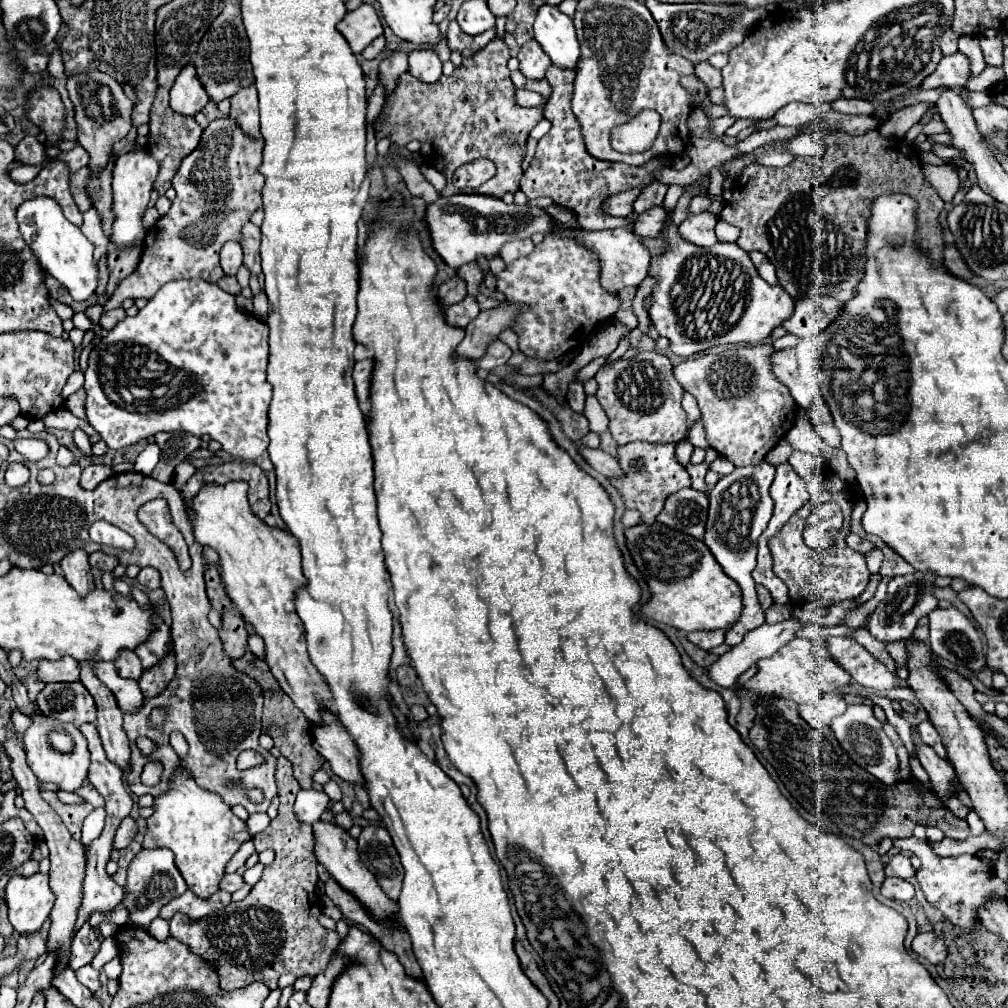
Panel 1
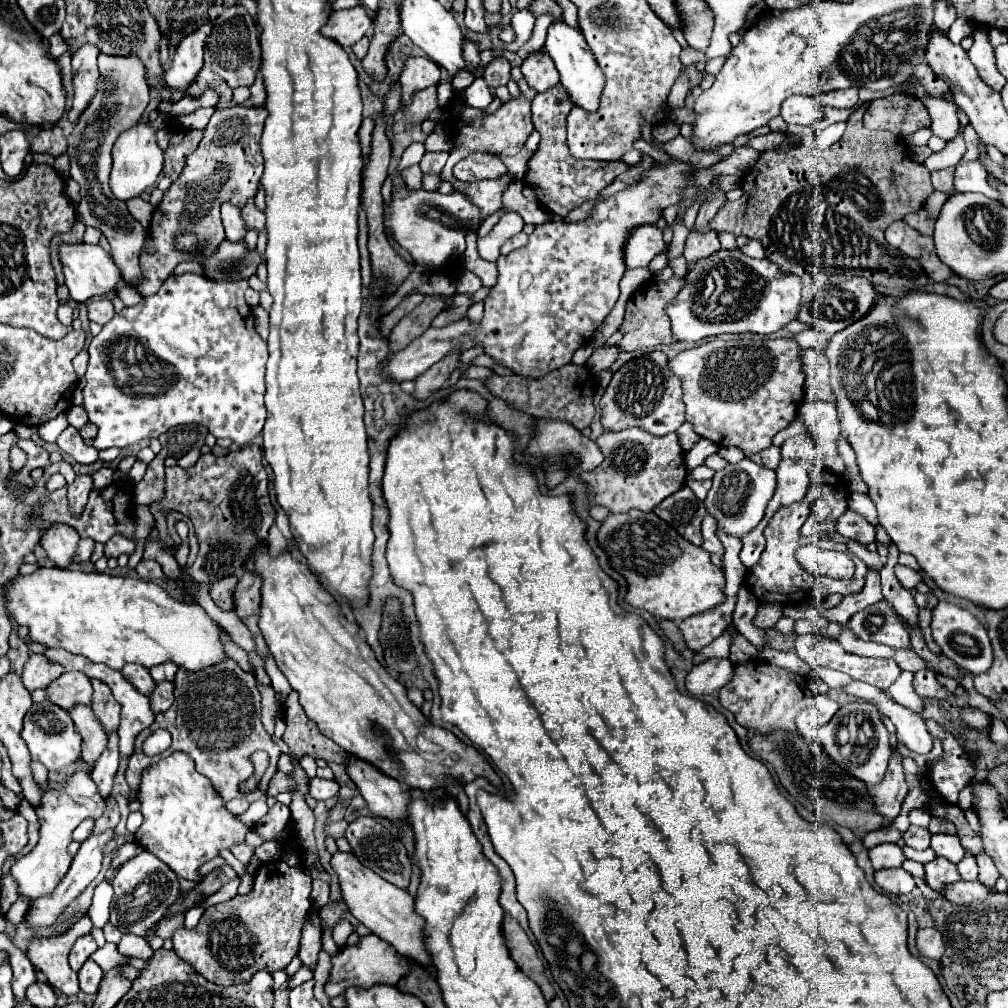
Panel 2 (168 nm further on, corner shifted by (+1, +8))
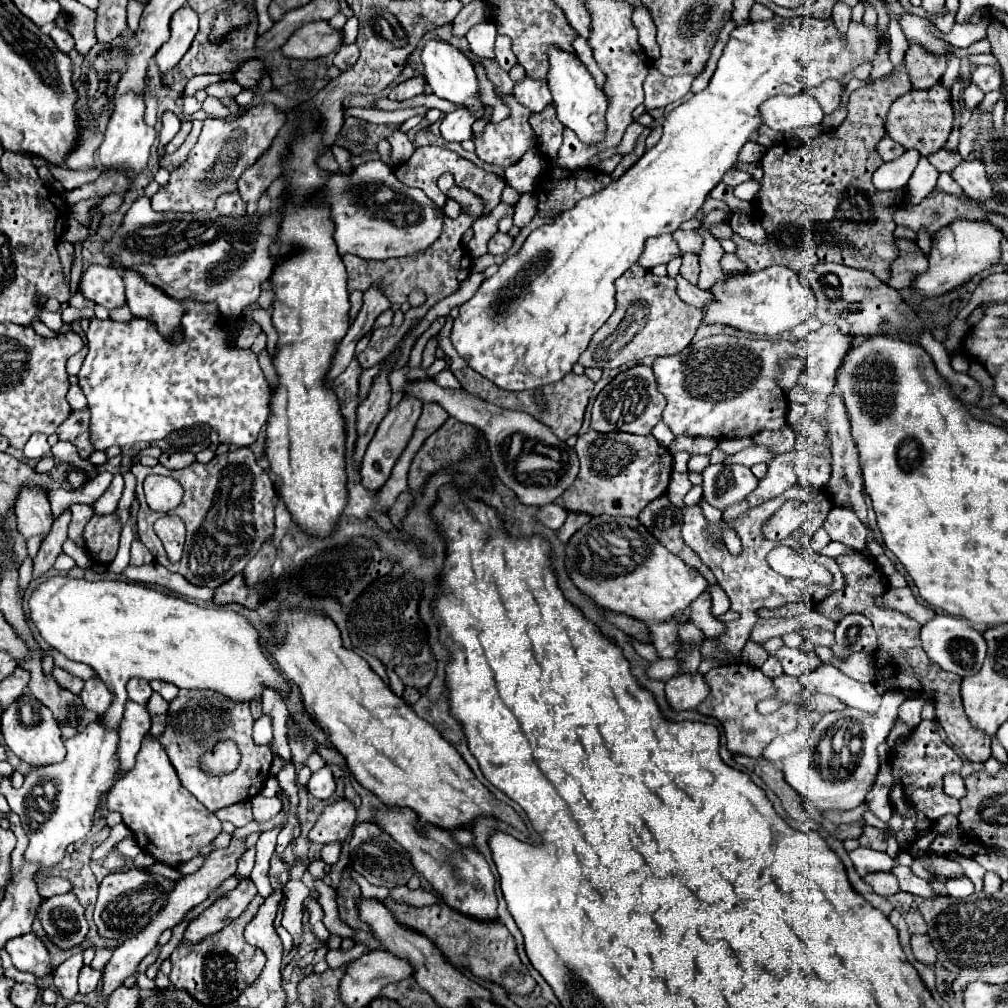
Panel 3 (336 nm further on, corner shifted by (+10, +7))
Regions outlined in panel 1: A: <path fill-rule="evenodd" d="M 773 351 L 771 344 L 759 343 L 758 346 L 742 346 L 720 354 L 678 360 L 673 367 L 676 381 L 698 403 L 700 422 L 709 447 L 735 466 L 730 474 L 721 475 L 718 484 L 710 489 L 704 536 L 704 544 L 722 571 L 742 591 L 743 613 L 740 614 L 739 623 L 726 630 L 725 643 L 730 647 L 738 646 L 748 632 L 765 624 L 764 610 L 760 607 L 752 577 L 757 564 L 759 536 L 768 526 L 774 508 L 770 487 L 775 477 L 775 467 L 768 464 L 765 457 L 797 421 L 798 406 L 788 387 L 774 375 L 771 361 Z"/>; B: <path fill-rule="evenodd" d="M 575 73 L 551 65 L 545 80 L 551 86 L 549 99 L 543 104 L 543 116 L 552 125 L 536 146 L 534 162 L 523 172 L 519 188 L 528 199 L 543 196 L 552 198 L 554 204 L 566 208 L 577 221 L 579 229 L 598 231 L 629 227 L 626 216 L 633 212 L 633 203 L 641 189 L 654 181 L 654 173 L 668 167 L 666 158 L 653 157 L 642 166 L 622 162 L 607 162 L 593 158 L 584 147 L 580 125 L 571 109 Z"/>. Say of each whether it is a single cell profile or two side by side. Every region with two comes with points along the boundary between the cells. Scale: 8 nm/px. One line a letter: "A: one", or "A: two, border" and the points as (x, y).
A: two, border (764, 459), (753, 465), (735, 467)
B: two, border (641, 188), (632, 187), (613, 193), (601, 204), (606, 214), (624, 218)

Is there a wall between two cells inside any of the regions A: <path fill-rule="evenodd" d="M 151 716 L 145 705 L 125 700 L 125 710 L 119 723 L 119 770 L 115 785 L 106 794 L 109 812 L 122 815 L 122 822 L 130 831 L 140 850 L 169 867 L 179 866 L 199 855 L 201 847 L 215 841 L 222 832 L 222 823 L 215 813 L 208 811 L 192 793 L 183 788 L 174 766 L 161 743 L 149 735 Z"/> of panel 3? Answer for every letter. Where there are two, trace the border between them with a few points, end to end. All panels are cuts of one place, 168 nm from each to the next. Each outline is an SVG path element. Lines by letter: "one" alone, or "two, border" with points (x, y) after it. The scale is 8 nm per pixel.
A: two, border (148, 735), (141, 741), (134, 757), (133, 765), (115, 780)

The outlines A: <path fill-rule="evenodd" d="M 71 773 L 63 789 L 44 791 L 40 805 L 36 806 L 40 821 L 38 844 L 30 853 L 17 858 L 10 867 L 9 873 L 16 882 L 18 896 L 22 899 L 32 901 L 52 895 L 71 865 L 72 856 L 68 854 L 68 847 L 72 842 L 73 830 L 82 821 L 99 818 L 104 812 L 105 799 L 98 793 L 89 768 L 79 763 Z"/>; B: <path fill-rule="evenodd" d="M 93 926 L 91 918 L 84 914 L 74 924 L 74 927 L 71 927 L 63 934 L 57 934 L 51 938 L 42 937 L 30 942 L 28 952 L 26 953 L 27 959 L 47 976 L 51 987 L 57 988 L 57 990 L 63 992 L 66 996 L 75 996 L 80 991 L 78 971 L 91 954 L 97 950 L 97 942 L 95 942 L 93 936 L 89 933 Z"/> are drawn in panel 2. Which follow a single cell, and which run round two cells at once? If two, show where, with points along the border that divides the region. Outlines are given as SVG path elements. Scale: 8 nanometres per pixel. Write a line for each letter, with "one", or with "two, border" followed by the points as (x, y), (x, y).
A: one
B: two, border (89, 934), (82, 934), (72, 944), (68, 953), (68, 963), (77, 971)

